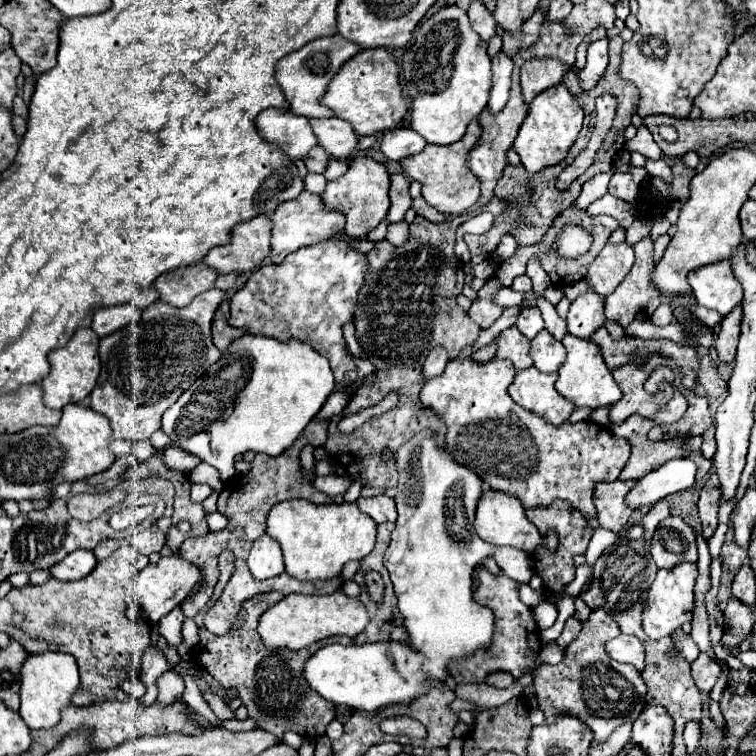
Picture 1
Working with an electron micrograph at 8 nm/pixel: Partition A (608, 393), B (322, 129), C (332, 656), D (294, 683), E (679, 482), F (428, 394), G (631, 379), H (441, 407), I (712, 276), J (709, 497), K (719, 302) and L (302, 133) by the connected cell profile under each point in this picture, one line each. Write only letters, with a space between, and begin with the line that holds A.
A
B
C
D
E
F H
G
I K
J
L

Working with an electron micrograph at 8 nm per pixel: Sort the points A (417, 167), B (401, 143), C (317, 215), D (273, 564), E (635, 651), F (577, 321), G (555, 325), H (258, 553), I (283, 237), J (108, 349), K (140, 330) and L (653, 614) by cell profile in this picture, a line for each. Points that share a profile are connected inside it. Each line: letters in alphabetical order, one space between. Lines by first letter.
A
B
C I
D H
E
F
G
J K
L

